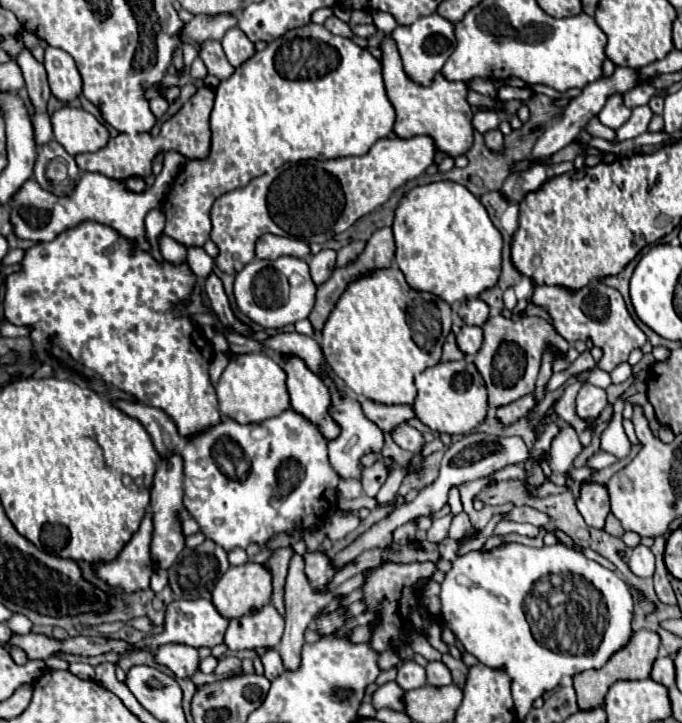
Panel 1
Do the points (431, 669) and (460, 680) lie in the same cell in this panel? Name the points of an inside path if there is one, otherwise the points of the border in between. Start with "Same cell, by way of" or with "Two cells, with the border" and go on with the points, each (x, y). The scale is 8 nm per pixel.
Two cells, with the border (443, 662), (448, 667), (448, 670), (450, 670), (450, 672), (452, 673), (453, 683)

